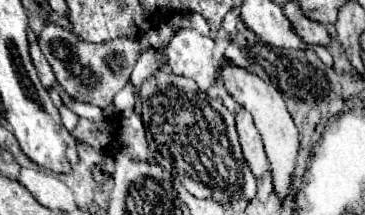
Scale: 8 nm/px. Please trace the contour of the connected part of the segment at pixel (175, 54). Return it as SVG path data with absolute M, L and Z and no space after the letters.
M178 30L166 46L166 56L176 76L192 78L202 92L212 86L218 72L214 40L196 30Z

